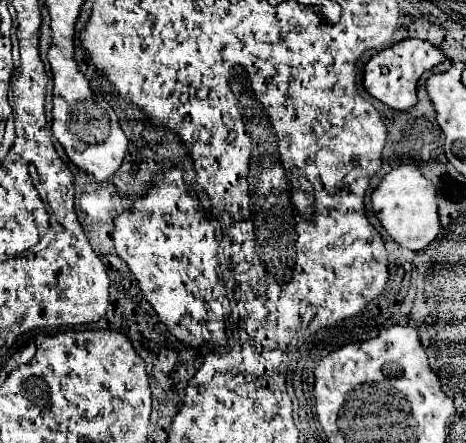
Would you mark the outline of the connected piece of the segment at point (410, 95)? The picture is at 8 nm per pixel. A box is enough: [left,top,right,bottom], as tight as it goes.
[362,38,446,110]

